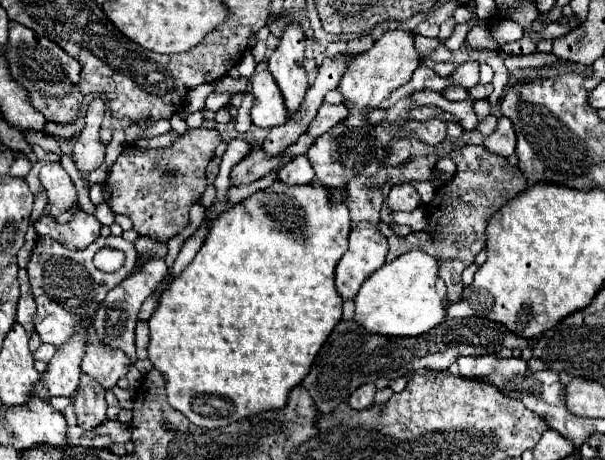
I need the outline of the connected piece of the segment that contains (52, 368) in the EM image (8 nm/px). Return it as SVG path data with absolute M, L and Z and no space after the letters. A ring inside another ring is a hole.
M89 320L81 322L77 326L75 336L55 352L55 356L47 364L47 370L41 374L41 380L35 384L31 398L51 400L53 396L73 396L75 394L75 386L79 386L79 374L81 374L79 364L81 364L83 350L85 350L83 326L87 322Z

